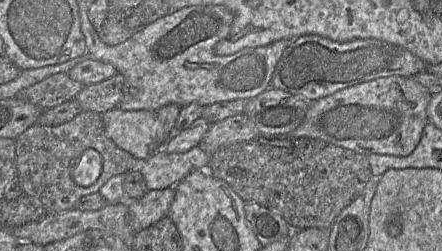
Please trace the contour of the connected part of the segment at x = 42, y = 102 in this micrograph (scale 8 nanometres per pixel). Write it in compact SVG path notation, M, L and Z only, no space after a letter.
M57 73L20 91L16 97L45 111L75 98L84 87L67 73Z

